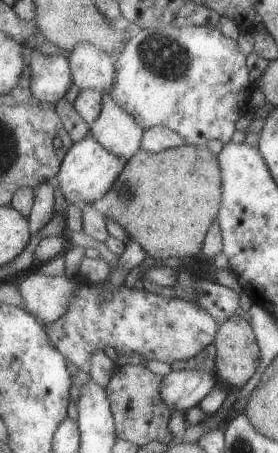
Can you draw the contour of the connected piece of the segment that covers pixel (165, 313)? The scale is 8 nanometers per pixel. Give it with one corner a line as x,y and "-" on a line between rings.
83,275
74,277
77,283
75,294
70,298
66,313
56,321
46,325
50,341
54,347
67,359
84,373
90,371
93,352
104,351
108,345
114,348
118,357
123,355
140,355
144,365
152,359
164,363
174,363
178,360
187,360
198,355
205,347
215,343
215,333
218,331
218,322
204,311
196,302
189,302
177,297
164,297
148,290
130,288
126,284
118,287
106,284
94,283
87,280

